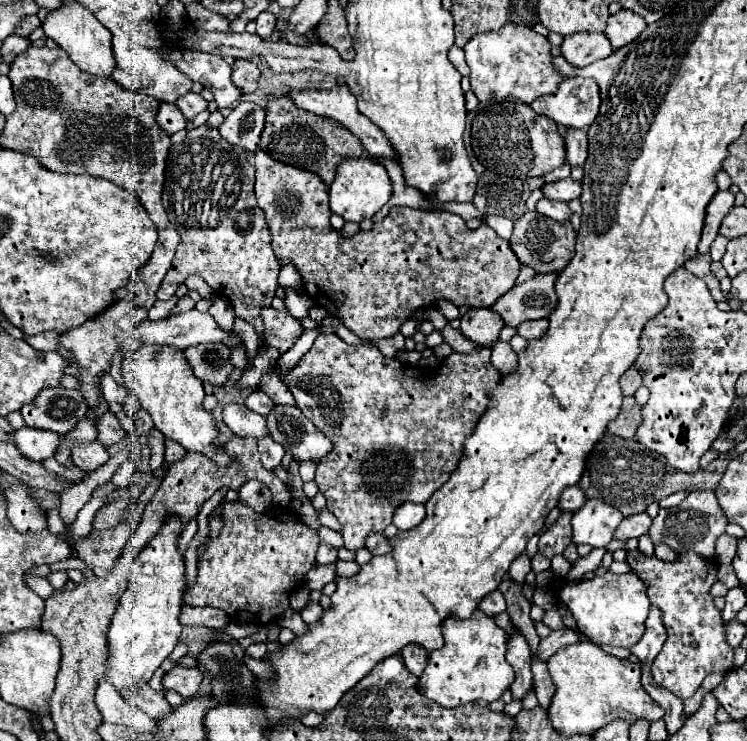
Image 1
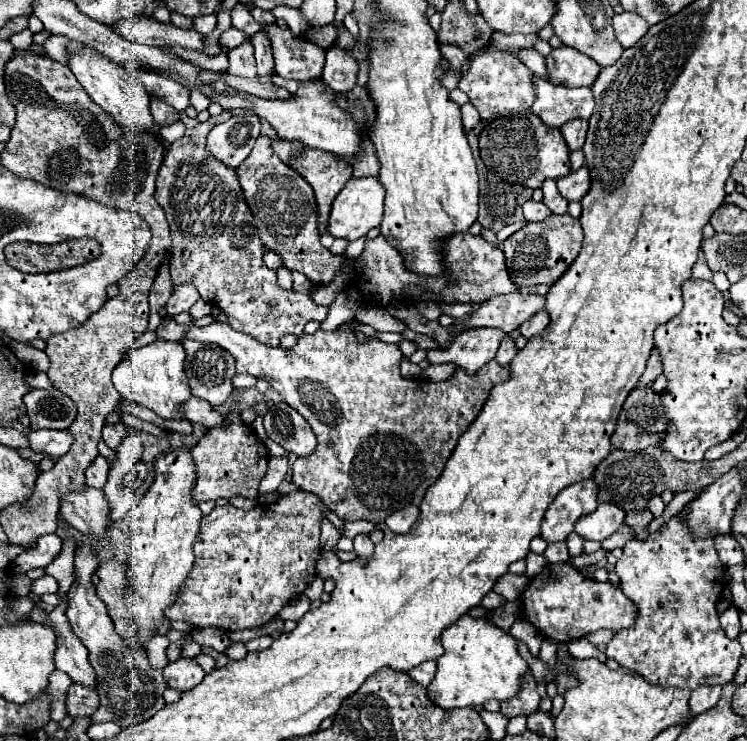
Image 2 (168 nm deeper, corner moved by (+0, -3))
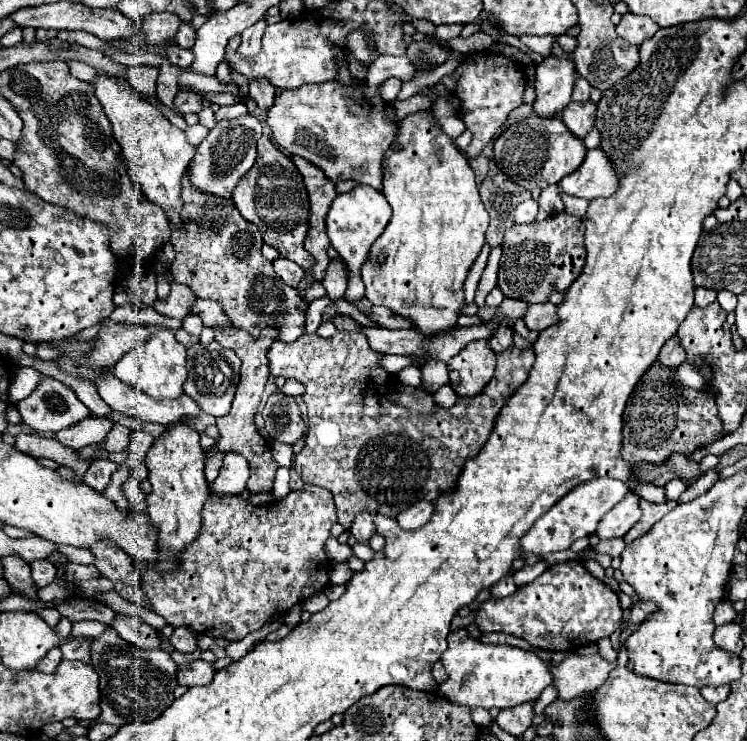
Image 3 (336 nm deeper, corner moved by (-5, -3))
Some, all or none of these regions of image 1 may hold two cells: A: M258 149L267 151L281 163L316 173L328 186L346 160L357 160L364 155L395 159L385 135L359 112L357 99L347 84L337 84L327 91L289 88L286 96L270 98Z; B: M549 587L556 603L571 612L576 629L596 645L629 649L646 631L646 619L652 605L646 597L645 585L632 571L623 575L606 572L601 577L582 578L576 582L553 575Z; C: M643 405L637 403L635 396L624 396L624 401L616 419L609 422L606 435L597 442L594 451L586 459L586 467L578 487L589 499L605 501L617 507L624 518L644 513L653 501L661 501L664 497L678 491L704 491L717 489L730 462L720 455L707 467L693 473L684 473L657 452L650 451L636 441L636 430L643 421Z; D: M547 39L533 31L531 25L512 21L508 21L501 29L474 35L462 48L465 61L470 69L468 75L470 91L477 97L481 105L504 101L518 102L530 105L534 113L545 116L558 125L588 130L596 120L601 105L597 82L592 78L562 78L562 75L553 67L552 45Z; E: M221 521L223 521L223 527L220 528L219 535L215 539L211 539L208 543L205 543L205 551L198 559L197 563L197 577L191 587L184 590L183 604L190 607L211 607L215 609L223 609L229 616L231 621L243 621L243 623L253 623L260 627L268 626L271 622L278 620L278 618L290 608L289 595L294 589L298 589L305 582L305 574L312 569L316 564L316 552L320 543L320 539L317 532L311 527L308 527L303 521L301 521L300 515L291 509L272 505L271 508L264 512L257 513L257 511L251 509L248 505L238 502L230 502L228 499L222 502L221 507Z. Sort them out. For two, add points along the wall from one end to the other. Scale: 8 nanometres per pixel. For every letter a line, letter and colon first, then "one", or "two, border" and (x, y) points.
A: two, border (286, 95), (295, 107), (315, 115), (329, 117), (346, 128), (361, 143), (365, 154)
B: one
C: two, border (606, 434), (621, 437), (635, 439)
D: two, border (562, 78), (552, 92), (538, 96), (529, 104)
E: one

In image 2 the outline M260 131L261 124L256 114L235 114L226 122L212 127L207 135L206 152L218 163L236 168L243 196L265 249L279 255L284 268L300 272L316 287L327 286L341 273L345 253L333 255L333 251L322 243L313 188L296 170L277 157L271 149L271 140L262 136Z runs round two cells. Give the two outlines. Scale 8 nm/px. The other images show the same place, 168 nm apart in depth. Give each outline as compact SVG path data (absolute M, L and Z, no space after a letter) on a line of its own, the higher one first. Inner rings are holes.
M235 114L226 122L212 127L207 135L206 152L218 160L218 163L226 164L226 167L240 167L253 150L259 136L262 136L260 131L261 124L256 114Z
M259 136L249 156L236 170L243 196L253 214L265 249L279 255L284 268L300 272L316 287L327 286L333 282L345 264L345 253L333 255L333 251L322 243L318 224L318 204L314 190L307 180L277 157L267 136Z

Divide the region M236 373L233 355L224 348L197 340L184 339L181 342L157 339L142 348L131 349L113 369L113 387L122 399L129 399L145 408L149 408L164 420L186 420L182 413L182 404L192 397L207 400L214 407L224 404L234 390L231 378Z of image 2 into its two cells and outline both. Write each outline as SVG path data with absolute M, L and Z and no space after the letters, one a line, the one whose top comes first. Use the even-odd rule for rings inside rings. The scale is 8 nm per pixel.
M157 339L142 348L131 349L113 369L113 387L122 399L149 408L164 420L186 420L182 404L193 397L185 373L186 352L181 342Z
M184 339L181 343L186 352L184 367L193 397L207 400L214 407L224 404L234 390L231 378L236 373L236 363L233 355L224 348L197 340Z

